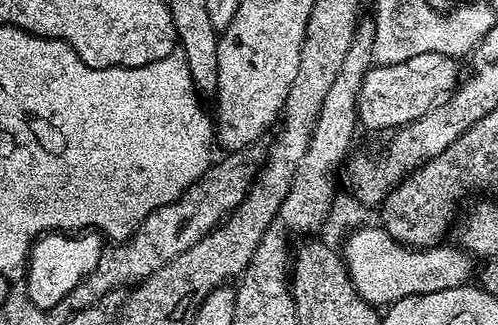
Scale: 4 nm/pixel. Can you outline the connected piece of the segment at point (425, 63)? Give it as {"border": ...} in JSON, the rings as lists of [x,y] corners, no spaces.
{"border":[[[428,52],[392,66],[371,66],[364,76],[358,97],[361,129],[393,132],[409,122],[420,120],[420,116],[424,116],[435,106],[441,106],[454,93],[460,82],[458,65],[459,59],[449,58],[447,54]]]}

